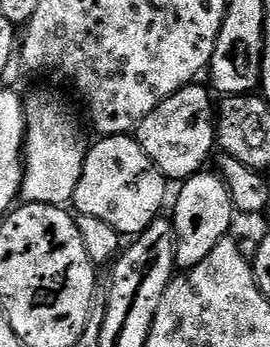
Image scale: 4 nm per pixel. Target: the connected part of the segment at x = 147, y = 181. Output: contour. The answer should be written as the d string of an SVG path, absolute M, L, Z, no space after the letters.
M132 134L107 135L88 148L83 161L79 185L75 185L72 206L77 215L99 217L123 237L136 237L144 233L162 214L167 180L162 171L143 153Z

